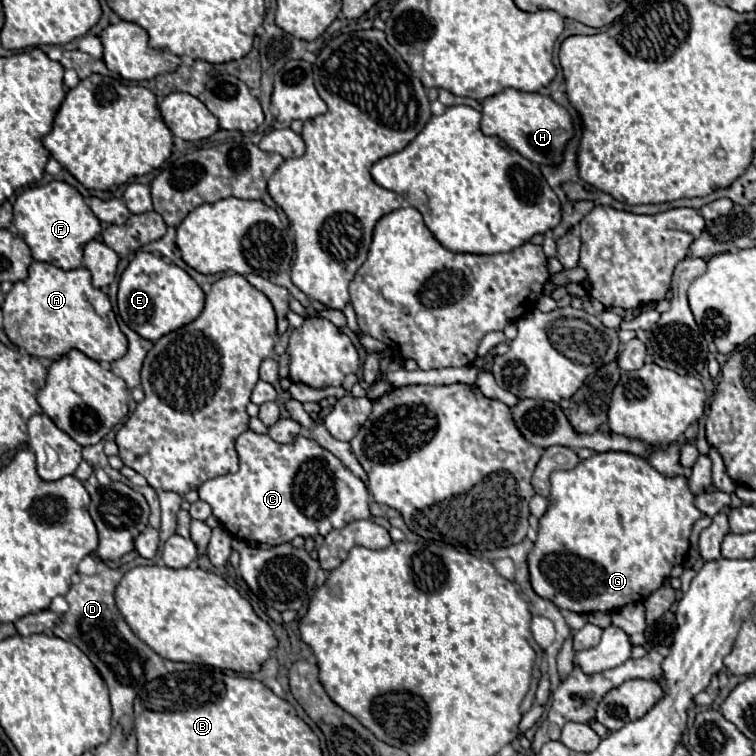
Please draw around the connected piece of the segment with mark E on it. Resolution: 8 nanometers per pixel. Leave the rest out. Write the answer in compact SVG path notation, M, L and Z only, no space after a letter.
M138 252L120 278L118 312L134 332L150 342L196 320L204 308L204 300L202 288L182 268L150 252Z

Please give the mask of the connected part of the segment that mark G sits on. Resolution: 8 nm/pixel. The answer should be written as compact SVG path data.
M602 452L602 454L594 454L586 460L582 460L576 468L572 470L560 470L554 472L552 478L552 492L548 496L550 506L548 512L540 518L540 530L538 530L538 540L534 542L532 552L528 554L528 566L530 566L530 580L532 580L532 588L536 590L536 594L540 594L542 598L552 600L558 608L566 608L578 614L590 614L596 610L604 610L604 612L612 612L618 608L624 608L626 604L632 602L642 602L646 600L654 590L658 590L662 586L664 576L670 574L670 570L676 564L682 564L686 558L686 552L690 548L690 532L692 526L698 518L702 518L704 514L696 508L694 504L694 494L688 488L688 480L684 476L664 476L660 474L648 460L628 454L628 452Z

